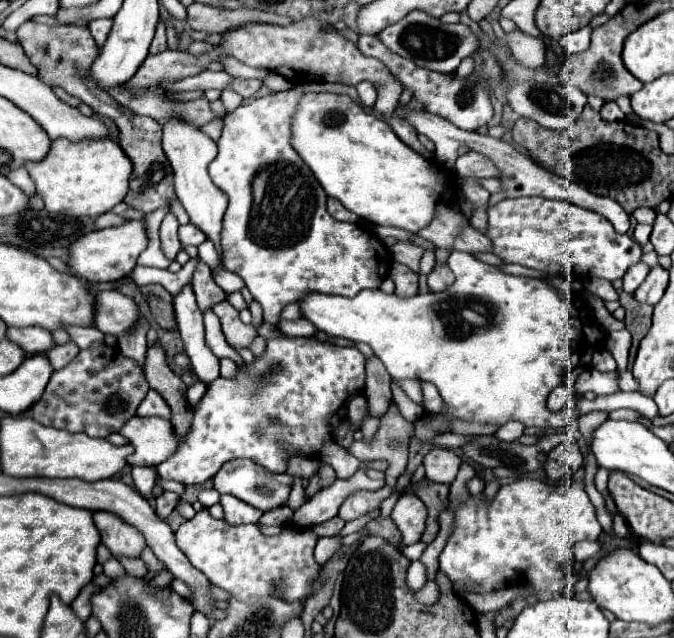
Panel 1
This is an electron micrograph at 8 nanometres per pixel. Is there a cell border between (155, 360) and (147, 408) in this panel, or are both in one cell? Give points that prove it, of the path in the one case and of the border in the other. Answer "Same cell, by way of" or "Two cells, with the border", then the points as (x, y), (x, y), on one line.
Two cells, with the border (151, 388), (154, 389), (154, 391), (157, 391), (164, 398), (164, 401), (166, 401), (166, 403), (170, 406), (170, 420)

